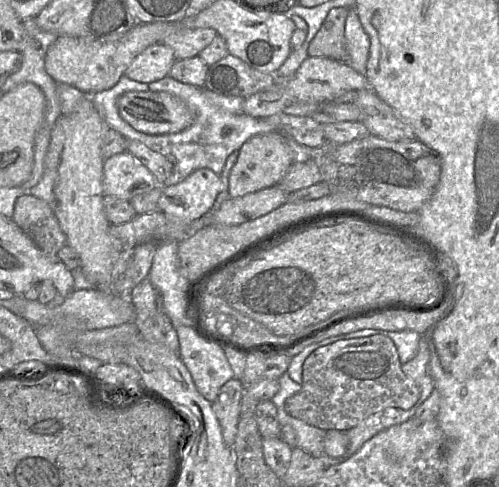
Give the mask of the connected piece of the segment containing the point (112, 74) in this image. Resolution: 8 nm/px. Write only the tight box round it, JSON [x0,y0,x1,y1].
[45,16,185,96]

